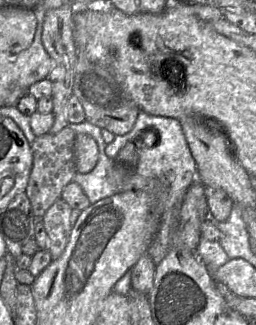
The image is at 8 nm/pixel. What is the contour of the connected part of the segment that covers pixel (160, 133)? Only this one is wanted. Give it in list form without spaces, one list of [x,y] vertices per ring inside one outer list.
[[[140,110],[133,128],[124,135],[115,136],[111,143],[106,144],[106,155],[115,159],[118,152],[128,142],[133,142],[137,146],[139,159],[136,172],[140,176],[145,178],[166,177],[168,180],[167,189],[158,197],[153,197],[156,200],[159,228],[147,249],[147,254],[157,265],[173,246],[173,234],[178,226],[181,204],[190,185],[198,181],[197,166],[188,147],[180,121],[176,118],[150,115]]]

